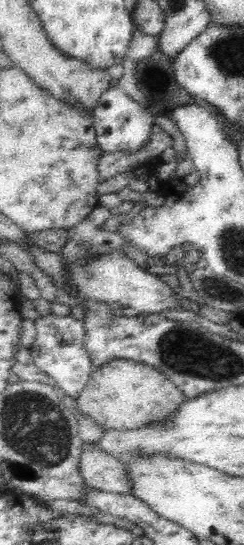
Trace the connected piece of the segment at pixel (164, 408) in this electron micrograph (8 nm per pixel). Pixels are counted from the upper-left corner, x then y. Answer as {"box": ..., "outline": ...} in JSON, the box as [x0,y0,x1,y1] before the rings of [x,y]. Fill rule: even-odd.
{"box":[76,360,186,430],"outline":[[[110,360],[102,367],[93,369],[86,388],[76,398],[77,408],[81,414],[90,416],[104,429],[120,430],[137,429],[148,423],[165,423],[168,421],[166,418],[172,416],[172,412],[176,412],[184,400],[186,396],[162,372],[146,363],[137,363],[132,360]]]}

